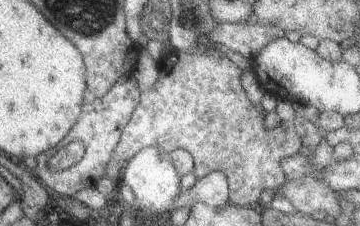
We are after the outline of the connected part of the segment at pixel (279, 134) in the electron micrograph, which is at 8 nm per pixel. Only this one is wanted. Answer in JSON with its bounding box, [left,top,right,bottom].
[106,47,304,208]

